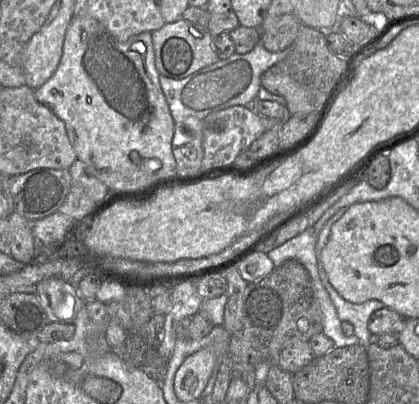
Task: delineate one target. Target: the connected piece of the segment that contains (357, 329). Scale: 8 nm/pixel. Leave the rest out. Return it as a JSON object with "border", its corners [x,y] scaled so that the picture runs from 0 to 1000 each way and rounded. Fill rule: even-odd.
{"border":[[[761,649],[761,683],[768,705],[773,708],[776,718],[785,728],[800,762],[804,770],[804,780],[814,795],[828,795],[838,800],[845,807],[845,827],[854,842],[857,851],[866,859],[876,861],[888,849],[888,827],[881,819],[881,790],[885,780],[912,762],[919,760],[916,750],[902,743],[881,743],[864,752],[845,752],[828,743],[823,743],[790,705],[790,700],[783,693],[783,686],[776,676],[776,671],[766,663],[764,649]]]}

